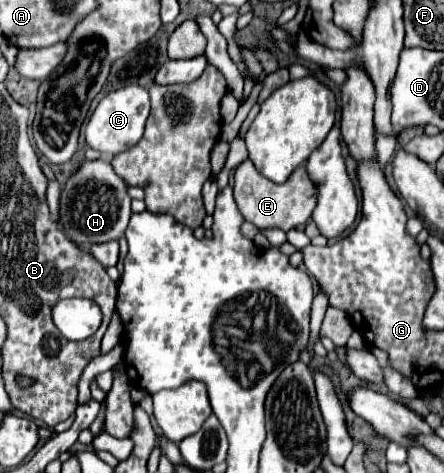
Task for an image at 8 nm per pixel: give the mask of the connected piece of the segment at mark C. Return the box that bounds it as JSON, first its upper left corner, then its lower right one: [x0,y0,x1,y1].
[84,85,150,157]

